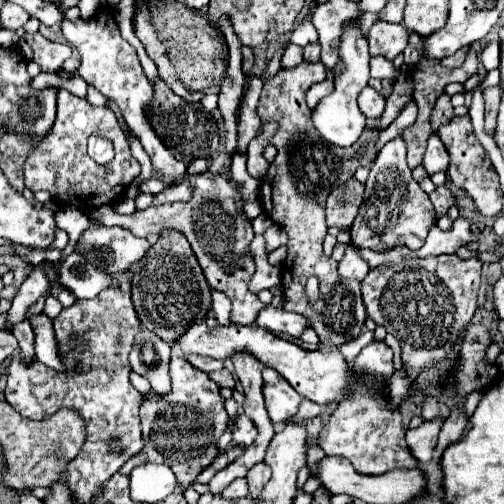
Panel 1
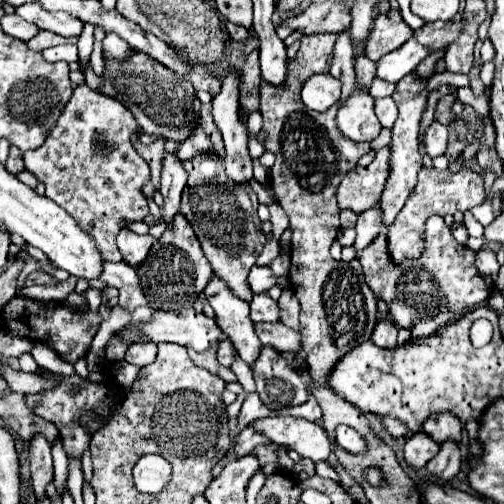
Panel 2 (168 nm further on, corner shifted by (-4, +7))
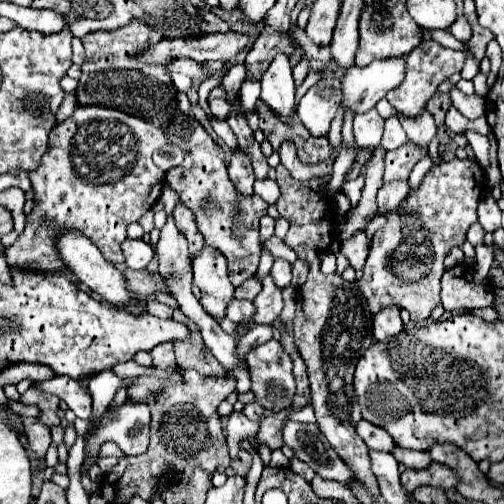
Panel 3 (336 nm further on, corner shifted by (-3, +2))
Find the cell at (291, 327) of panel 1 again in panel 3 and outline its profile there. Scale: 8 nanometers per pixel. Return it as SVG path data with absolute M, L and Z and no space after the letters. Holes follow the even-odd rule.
M231 299L231 305L227 305L227 313L225 317L231 319L233 323L241 323L241 321L249 321L255 313L255 307L251 301L239 301L239 299Z

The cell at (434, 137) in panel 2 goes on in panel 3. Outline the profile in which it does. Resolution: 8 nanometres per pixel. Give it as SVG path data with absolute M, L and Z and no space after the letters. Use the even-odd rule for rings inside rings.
M429 111L419 113L419 117L403 117L401 113L397 113L397 117L399 117L409 141L413 141L421 147L427 147L431 143L431 139L437 135L437 125Z

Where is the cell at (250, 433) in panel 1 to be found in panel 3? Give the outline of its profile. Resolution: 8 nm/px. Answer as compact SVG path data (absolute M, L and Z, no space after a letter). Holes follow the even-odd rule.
M287 421L283 429L285 445L289 445L295 455L305 461L319 477L339 481L345 487L351 487L355 483L355 475L341 457L337 457L335 449L327 445L327 439L319 431L317 423L297 423Z

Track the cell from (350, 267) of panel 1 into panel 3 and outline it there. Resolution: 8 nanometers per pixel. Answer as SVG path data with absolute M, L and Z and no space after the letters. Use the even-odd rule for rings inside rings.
M407 179L385 183L385 185L379 189L379 193L377 193L379 211L381 211L381 213L389 213L391 209L397 209L399 203L407 197L409 189L411 189L411 187L409 187Z

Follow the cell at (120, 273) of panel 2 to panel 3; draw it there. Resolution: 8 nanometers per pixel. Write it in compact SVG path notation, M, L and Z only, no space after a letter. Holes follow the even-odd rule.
M149 301L147 303L147 309L151 315L157 315L157 317L163 317L163 319L169 319L173 309L169 305L163 305L163 303L157 303L157 301Z

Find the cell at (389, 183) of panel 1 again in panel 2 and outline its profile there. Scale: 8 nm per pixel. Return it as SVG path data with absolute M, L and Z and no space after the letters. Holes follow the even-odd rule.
M408 74L404 76L404 80L398 82L396 92L392 94L394 102L398 104L398 120L394 124L394 132L392 132L392 142L390 142L390 172L388 172L388 182L384 186L384 194L380 194L380 210L384 216L384 226L388 228L392 224L392 220L396 218L396 214L402 210L406 198L412 194L412 188L416 186L416 176L422 168L422 156L418 154L418 124L422 118L422 112L426 108L426 82L420 80L416 74Z

